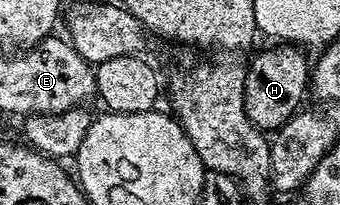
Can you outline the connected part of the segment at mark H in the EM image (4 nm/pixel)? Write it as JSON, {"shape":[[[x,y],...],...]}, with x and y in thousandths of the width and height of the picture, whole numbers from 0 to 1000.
{"shape":[[[824,210],[815,239],[776,239],[732,317],[718,361],[718,517],[750,629],[815,639],[894,507],[894,454],[912,434],[912,298],[891,278],[868,215]]]}

